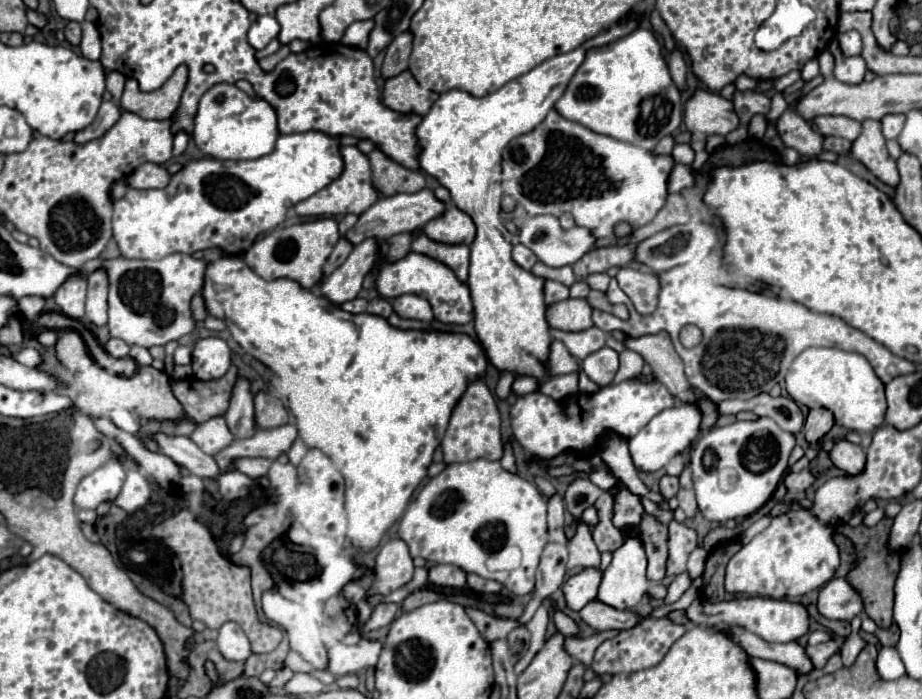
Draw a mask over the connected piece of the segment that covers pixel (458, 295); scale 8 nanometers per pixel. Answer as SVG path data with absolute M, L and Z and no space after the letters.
M409 253L405 259L399 259L397 263L383 263L379 273L377 273L377 291L385 299L393 299L405 293L419 295L427 299L433 307L435 319L441 323L469 323L473 319L473 305L471 305L471 295L469 287L457 279L457 275L445 267L443 263L421 255L421 253Z

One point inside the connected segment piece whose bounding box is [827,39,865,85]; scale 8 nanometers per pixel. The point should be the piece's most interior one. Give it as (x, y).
(847, 69)

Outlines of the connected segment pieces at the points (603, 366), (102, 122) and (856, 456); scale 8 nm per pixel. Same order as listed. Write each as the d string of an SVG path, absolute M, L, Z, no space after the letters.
M603 347L591 355L587 355L581 361L581 369L585 375L595 381L599 387L605 387L613 381L617 369L619 369L619 353L611 347Z
M103 101L101 107L99 107L99 113L95 117L95 121L75 135L75 143L87 143L91 139L101 137L107 129L111 129L119 121L119 117L121 117L119 105L115 101Z
M839 439L837 445L831 449L831 459L839 469L843 469L849 475L855 475L865 465L863 449L859 445L853 445L843 439Z

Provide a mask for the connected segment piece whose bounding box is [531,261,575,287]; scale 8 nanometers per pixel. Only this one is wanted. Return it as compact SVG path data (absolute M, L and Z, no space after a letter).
M537 261L537 263L533 265L531 273L539 275L539 277L543 277L543 279L559 281L559 283L563 283L563 285L567 285L567 287L571 287L571 285L575 283L575 275L573 275L573 271L571 271L569 265L563 265L563 267L549 267L549 265Z

